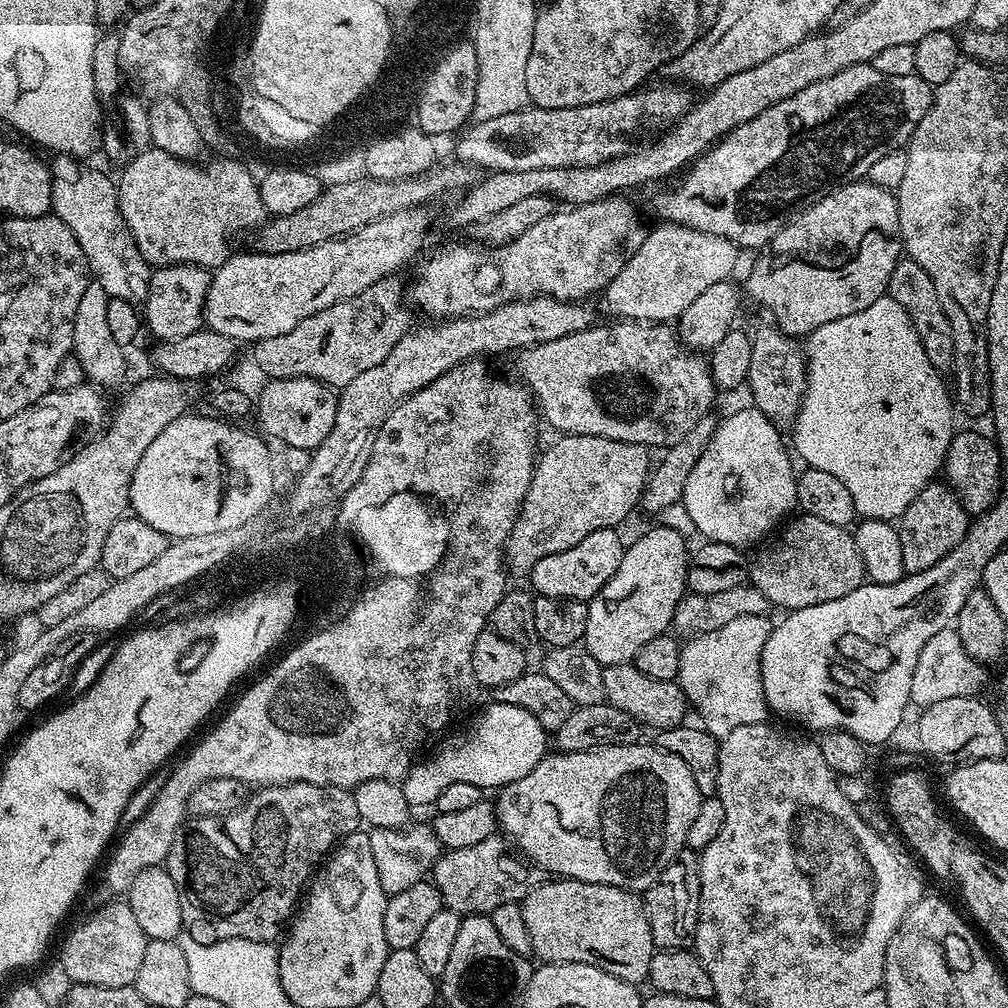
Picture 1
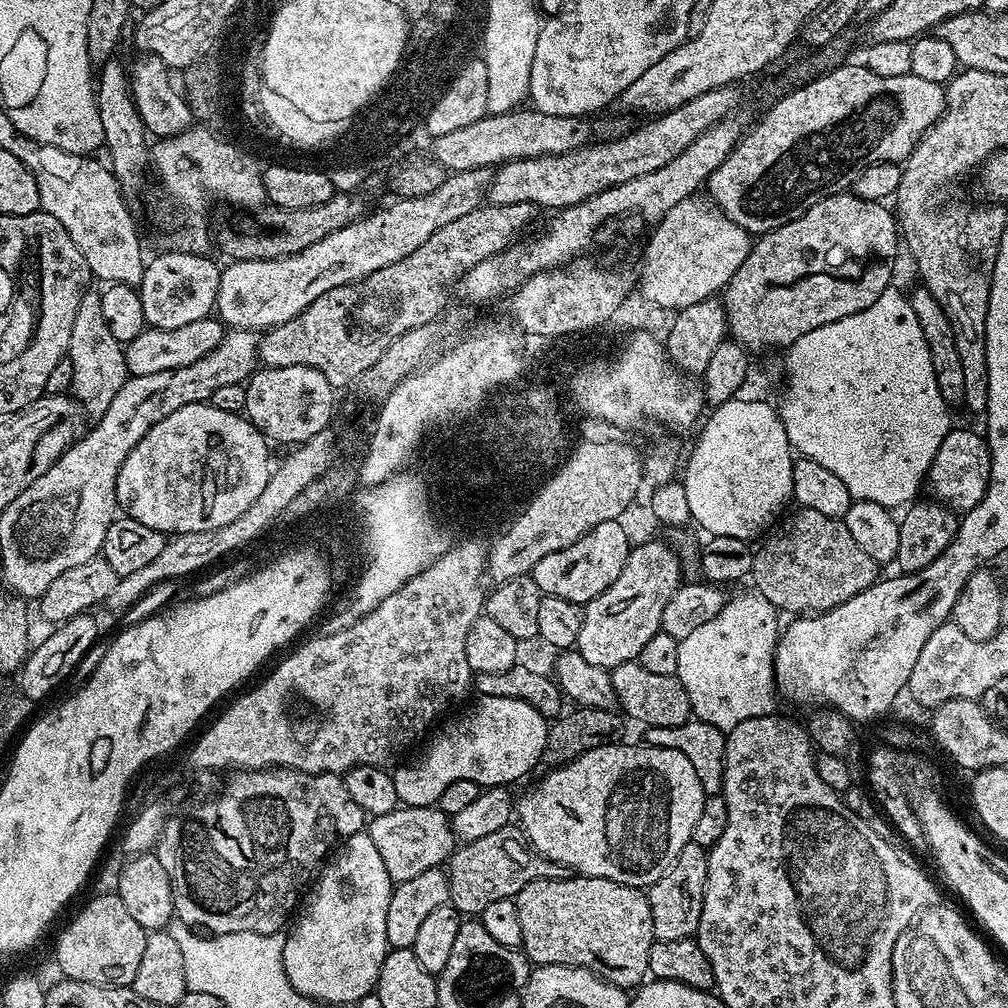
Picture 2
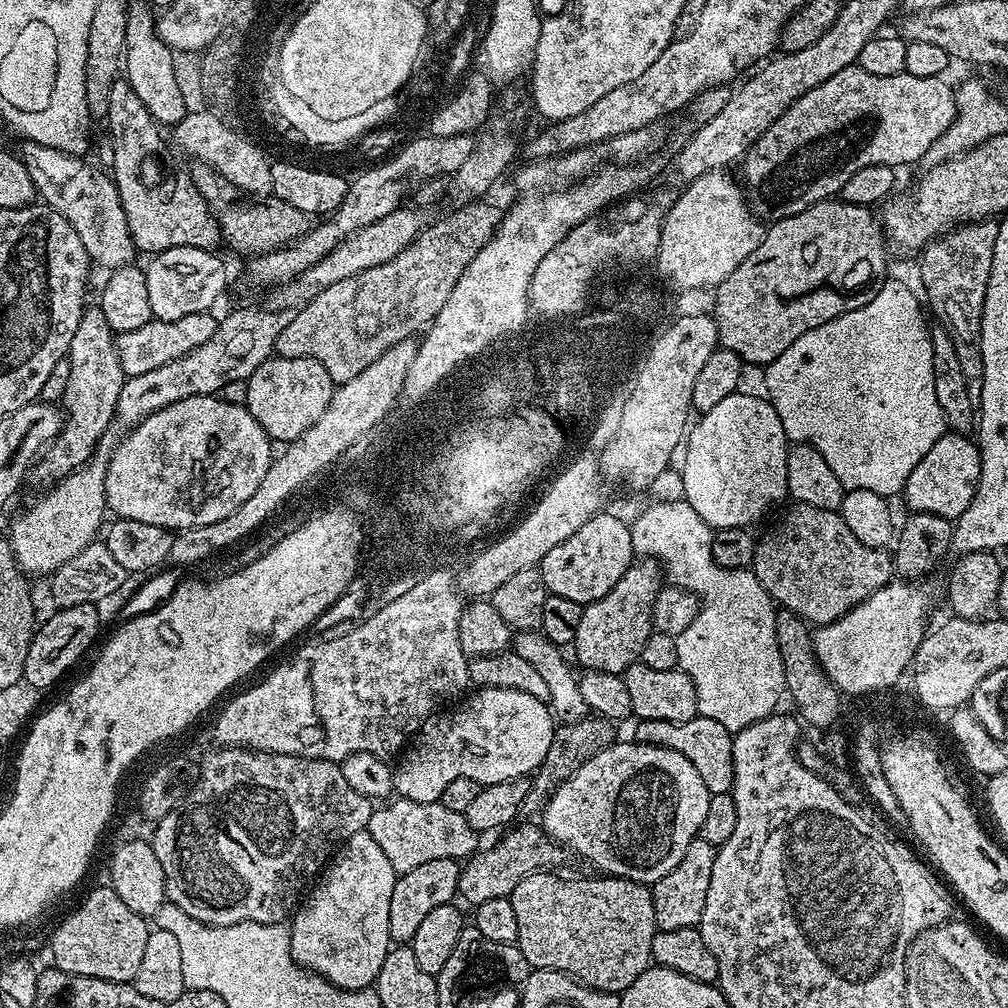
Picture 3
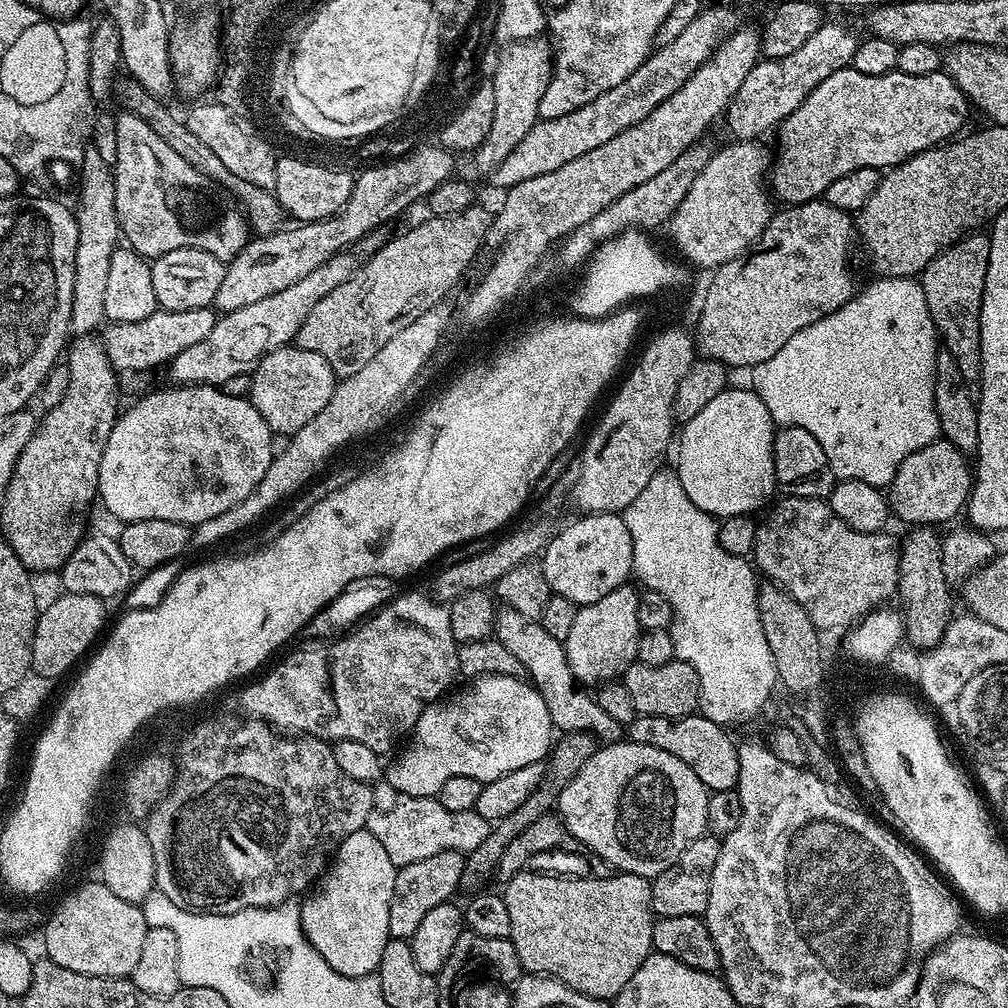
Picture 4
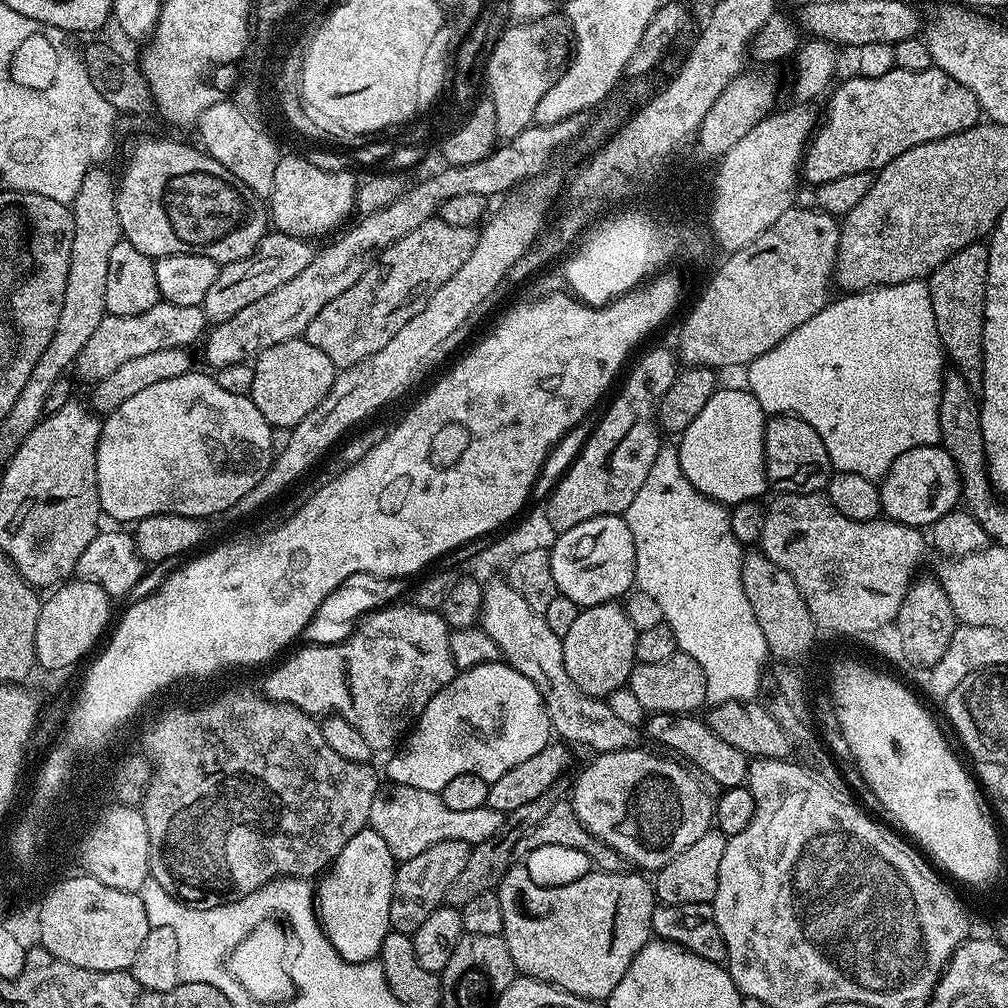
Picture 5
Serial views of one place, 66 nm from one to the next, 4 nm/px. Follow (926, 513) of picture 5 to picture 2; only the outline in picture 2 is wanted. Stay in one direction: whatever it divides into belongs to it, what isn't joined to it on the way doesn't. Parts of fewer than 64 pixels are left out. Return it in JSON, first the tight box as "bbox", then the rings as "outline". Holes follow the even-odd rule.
{"bbox":[926,427,990,514],"outline":[[[953,427],[952,431],[942,438],[942,446],[938,446],[938,454],[934,454],[934,462],[930,462],[930,470],[926,477],[926,492],[929,492],[935,503],[951,508],[957,514],[974,510],[988,489],[990,482],[990,450],[988,441],[983,435],[971,432],[968,428]]]}

